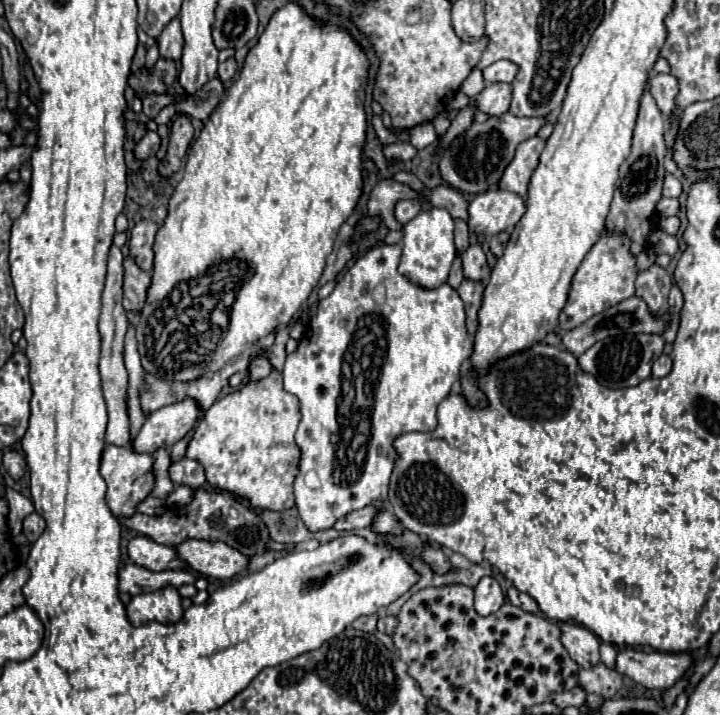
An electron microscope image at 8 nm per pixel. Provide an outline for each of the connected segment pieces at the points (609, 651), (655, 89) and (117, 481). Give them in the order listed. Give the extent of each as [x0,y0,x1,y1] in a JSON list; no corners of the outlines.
[[600,642,616,668],[650,74,678,116],[100,444,154,518]]

